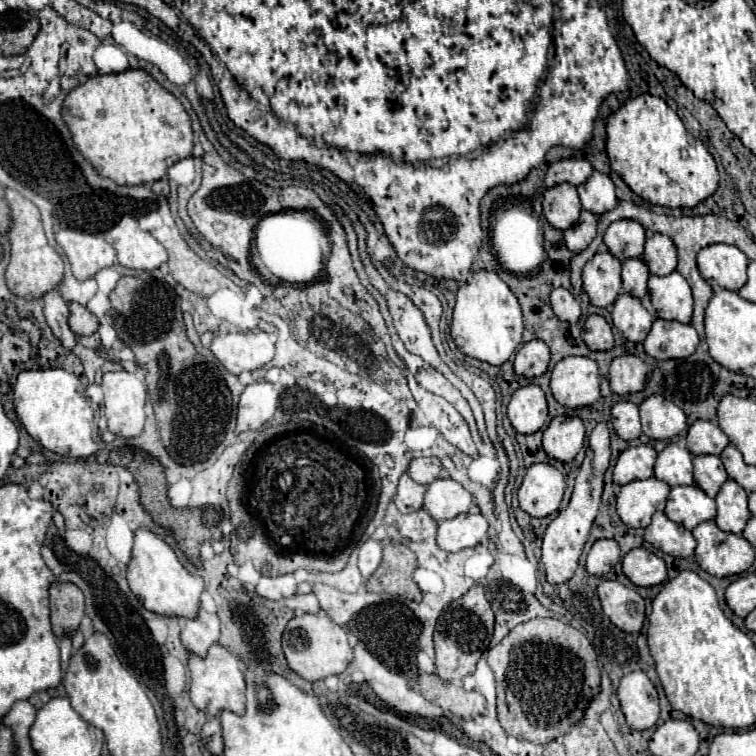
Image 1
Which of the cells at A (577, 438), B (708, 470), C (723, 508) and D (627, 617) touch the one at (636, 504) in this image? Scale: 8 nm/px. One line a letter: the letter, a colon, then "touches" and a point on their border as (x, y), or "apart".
A: apart
B: apart
C: apart
D: apart

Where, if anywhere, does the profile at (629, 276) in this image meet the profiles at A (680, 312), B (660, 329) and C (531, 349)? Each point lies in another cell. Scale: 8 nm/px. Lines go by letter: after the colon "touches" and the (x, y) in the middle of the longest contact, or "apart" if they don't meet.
A: touches (647, 287)
B: apart
C: apart

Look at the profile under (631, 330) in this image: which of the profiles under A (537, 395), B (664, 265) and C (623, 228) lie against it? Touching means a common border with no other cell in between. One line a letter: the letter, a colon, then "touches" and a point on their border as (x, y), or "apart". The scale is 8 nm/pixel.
A: apart
B: apart
C: apart

